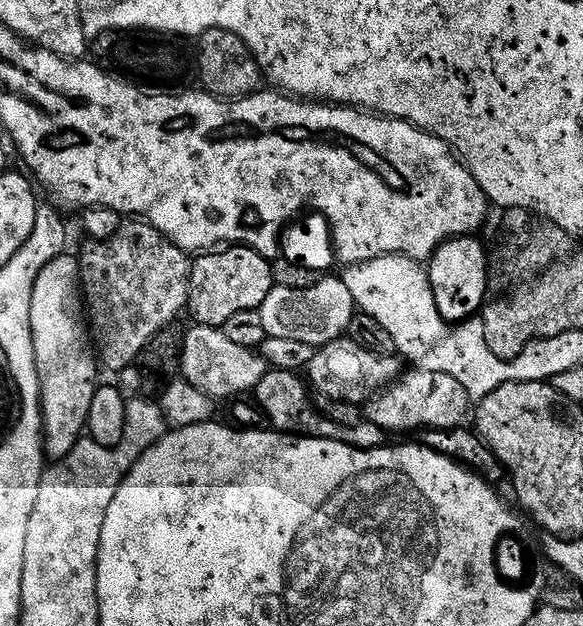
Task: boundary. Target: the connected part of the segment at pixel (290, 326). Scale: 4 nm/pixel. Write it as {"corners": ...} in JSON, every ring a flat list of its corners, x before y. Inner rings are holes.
{"corners":[[321,277,318,283,313,283,310,287,281,287,281,285,274,286,273,291,271,293,267,293,267,297,263,301,263,305,259,309,259,316,261,315,261,327,265,330,264,334,271,338,286,338,287,341,299,341,305,342,307,345,313,348,319,348,323,345,327,345,329,343,329,315,331,315,331,311,335,311,335,309,341,309,339,305,343,305,343,303,347,303,347,301,352,301,351,297,351,289,347,289,347,285,345,284,344,278,337,277,337,279,323,279,327,277]]}

